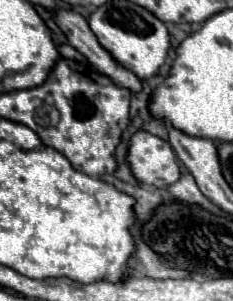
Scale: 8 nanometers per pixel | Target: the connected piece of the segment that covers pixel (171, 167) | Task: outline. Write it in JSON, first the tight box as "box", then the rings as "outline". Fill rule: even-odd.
{"box":[127,130,181,188],"outline":[[[137,130],[131,136],[127,162],[133,176],[143,186],[163,188],[177,182],[181,176],[173,148],[145,130]]]}

